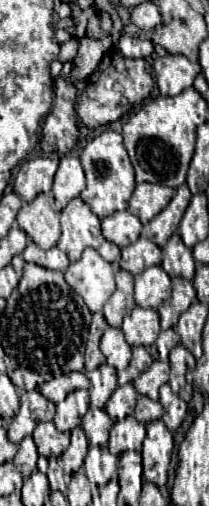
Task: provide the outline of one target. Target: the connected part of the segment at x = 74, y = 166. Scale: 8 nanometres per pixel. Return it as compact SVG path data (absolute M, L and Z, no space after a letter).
M62 156L58 172L54 176L54 202L56 208L62 210L72 198L78 198L80 192L86 188L84 170L78 158L74 156Z

